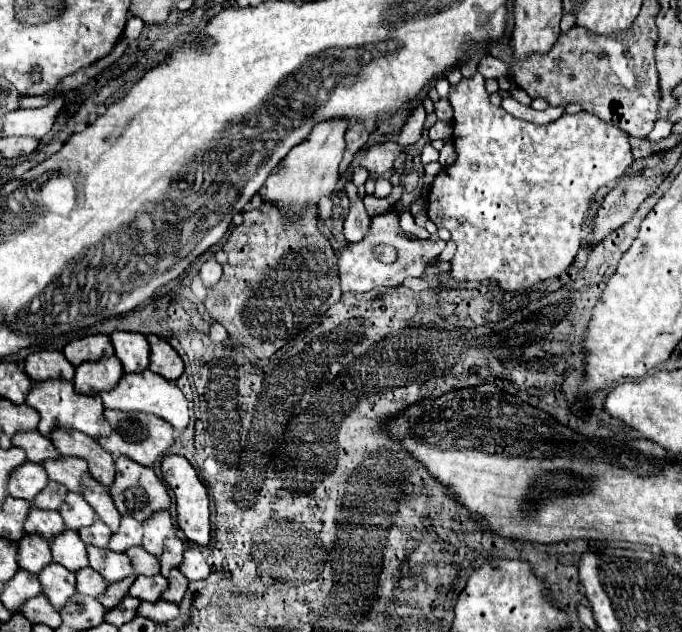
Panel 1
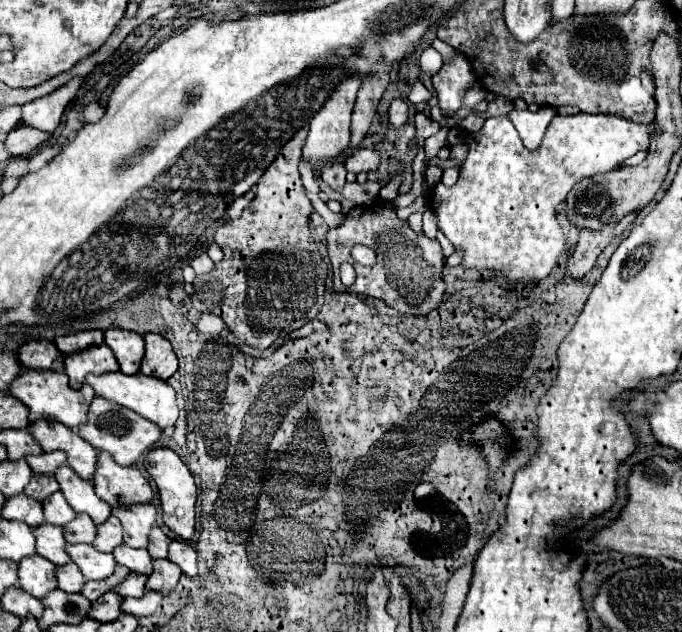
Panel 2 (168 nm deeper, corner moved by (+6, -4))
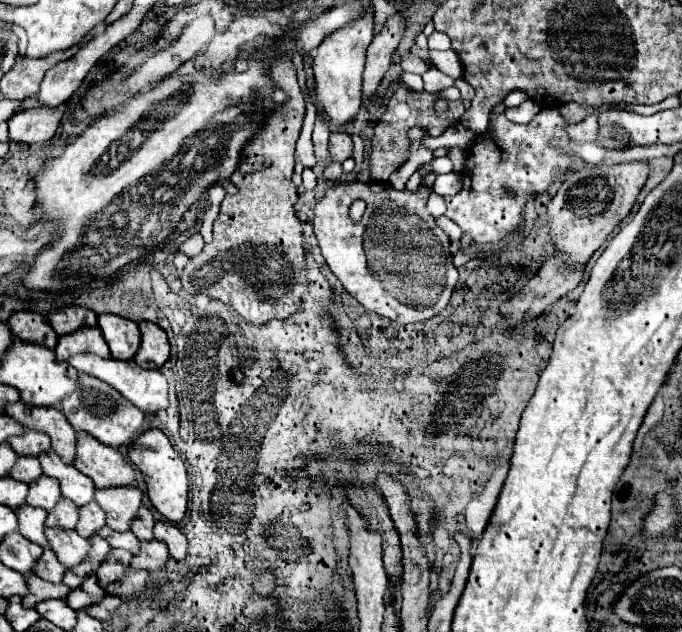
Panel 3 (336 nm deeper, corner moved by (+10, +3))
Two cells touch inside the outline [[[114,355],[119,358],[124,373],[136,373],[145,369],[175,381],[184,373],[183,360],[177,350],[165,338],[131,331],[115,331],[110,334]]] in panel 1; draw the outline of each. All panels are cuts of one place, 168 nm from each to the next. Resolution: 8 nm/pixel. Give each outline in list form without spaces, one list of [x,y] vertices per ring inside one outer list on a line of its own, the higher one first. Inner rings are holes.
[[[115,331],[110,334],[114,355],[119,358],[124,373],[136,373],[148,369],[150,344],[143,334],[131,331]]]
[[[148,334],[147,341],[150,344],[148,370],[168,381],[175,381],[181,377],[184,373],[184,362],[177,354],[177,350],[165,338],[156,334]]]

